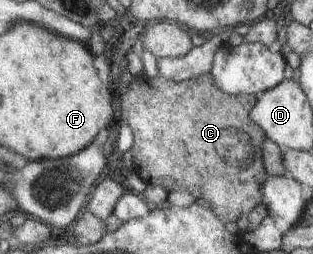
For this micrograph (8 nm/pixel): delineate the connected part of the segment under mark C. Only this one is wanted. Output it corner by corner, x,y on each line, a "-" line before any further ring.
209,73
182,81
174,81
161,74
156,78
143,74
133,76
129,86
122,87
119,97
121,119
127,122
134,134
133,170
146,183
159,184
167,192
188,190
194,197
208,200
213,206
212,211
224,223
235,222
241,215
248,215
262,202
262,186
269,175
261,157
266,133
250,117
254,104
258,103
259,94
227,94
218,88

